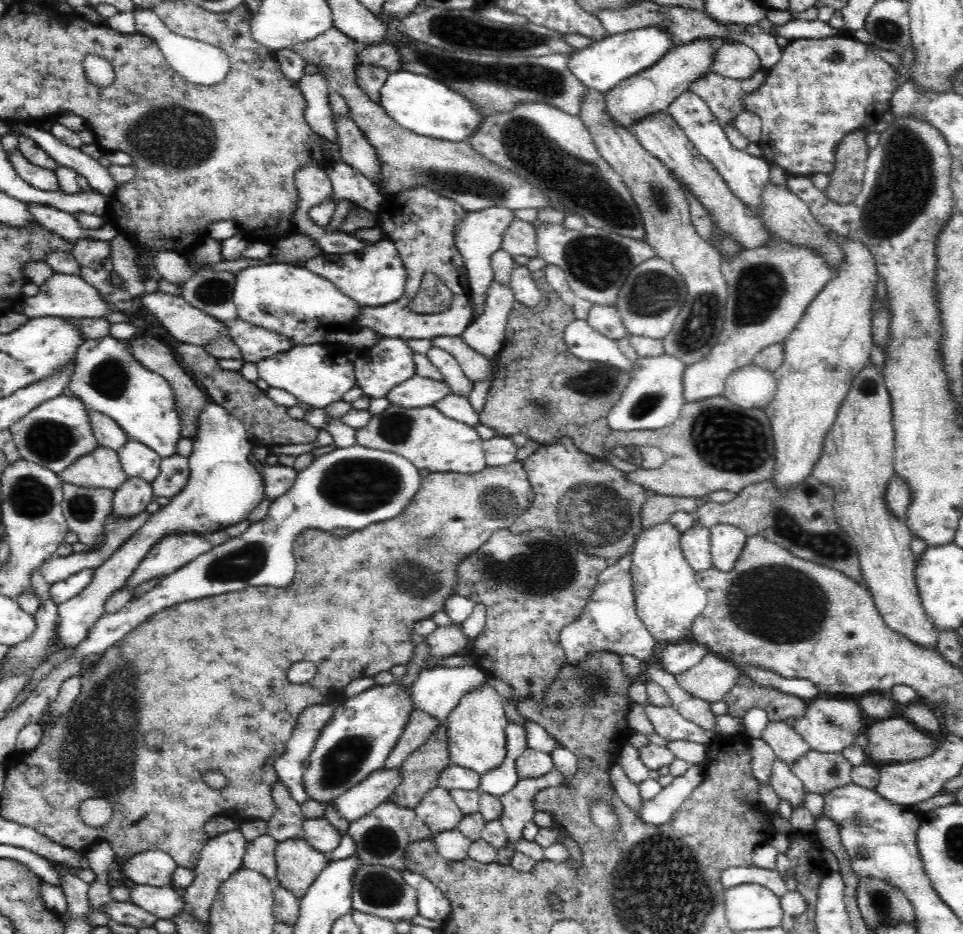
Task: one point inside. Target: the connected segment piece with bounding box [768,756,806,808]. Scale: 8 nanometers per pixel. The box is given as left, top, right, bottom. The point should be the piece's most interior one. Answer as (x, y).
(782, 780)

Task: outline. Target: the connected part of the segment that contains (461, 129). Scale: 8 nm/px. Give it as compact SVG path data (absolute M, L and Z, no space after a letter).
M400 69L388 75L381 94L381 107L399 126L420 136L449 140L450 142L468 142L486 119L477 112L477 108L443 82L429 76Z

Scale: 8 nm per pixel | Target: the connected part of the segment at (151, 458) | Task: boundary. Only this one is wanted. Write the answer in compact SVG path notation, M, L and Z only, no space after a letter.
M128 440L117 454L128 477L140 477L151 484L160 472L161 457L140 441Z

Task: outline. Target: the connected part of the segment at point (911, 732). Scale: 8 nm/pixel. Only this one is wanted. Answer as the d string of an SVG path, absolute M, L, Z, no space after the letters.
M892 718L886 720L886 722L878 722L874 726L870 726L868 730L868 748L866 748L866 756L874 762L890 762L890 760L896 760L896 762L904 763L910 761L917 761L932 753L935 753L939 749L940 742L929 738L922 732L919 732L916 728L912 728L906 719Z

